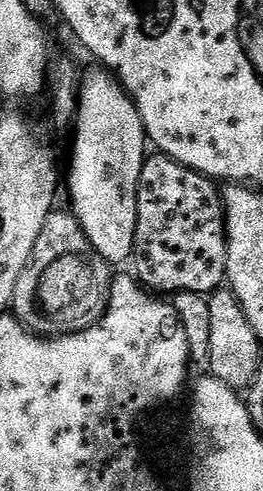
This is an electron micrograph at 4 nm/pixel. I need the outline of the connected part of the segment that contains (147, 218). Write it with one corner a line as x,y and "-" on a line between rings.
148,154
141,169
137,193
137,233
133,256
134,274
144,288
167,297
183,293
210,297
227,283
227,221
220,188
215,187
218,186
206,175
173,161
167,155

